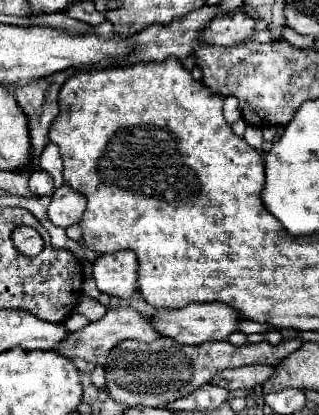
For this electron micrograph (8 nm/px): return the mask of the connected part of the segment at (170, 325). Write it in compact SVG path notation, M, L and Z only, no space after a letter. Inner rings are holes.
M211 302L211 304L187 304L185 308L179 308L179 310L175 308L157 310L151 322L155 326L155 332L179 344L203 344L203 342L227 340L227 336L237 330L237 324L241 322L241 318L233 308L227 308L225 304L219 304L219 302Z

